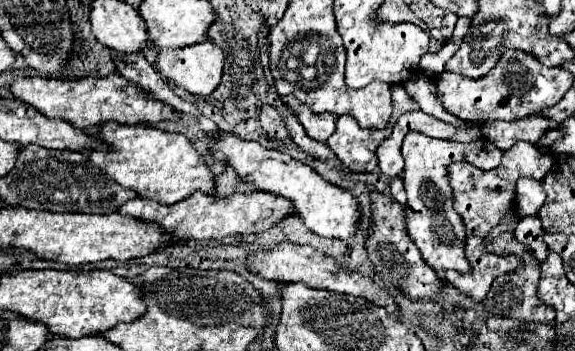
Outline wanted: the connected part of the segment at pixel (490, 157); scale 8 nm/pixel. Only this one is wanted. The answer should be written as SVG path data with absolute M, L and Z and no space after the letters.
M409 132L403 140L403 184L407 192L405 216L407 216L407 232L423 254L423 260L437 272L457 270L461 274L471 272L471 264L465 256L465 224L455 210L453 192L449 184L449 164L453 162L469 162L477 168L491 170L501 164L503 152L489 144L489 140L481 138L475 142L455 142L455 140L439 140L429 138L421 132Z

